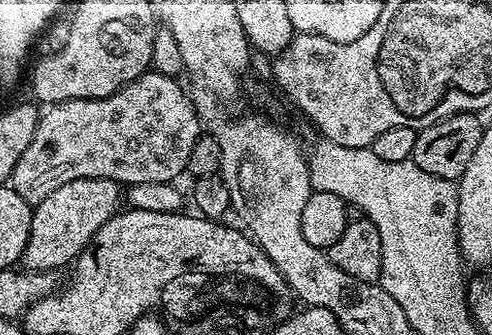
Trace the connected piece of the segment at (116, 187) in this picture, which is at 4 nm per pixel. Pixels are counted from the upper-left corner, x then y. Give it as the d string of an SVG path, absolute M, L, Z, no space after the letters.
M79 177L47 193L47 197L33 207L31 233L27 233L27 245L21 254L24 270L57 273L61 271L60 267L68 268L92 241L95 233L99 233L109 218L117 214L122 203L122 184L99 177Z

